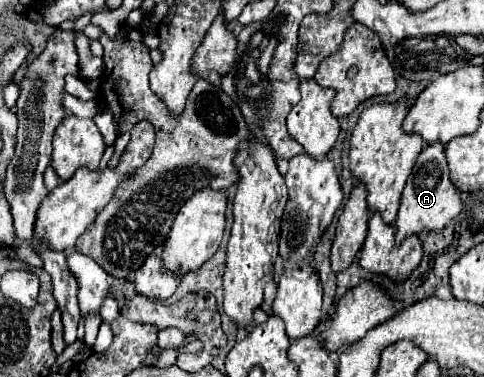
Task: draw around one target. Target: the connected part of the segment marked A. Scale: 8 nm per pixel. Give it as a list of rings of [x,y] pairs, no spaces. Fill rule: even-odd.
[[[428,145],[416,159],[412,175],[406,181],[398,217],[396,217],[396,241],[398,245],[410,235],[422,235],[424,231],[444,229],[462,211],[462,201],[458,189],[450,185],[450,173],[444,157],[444,145]]]

